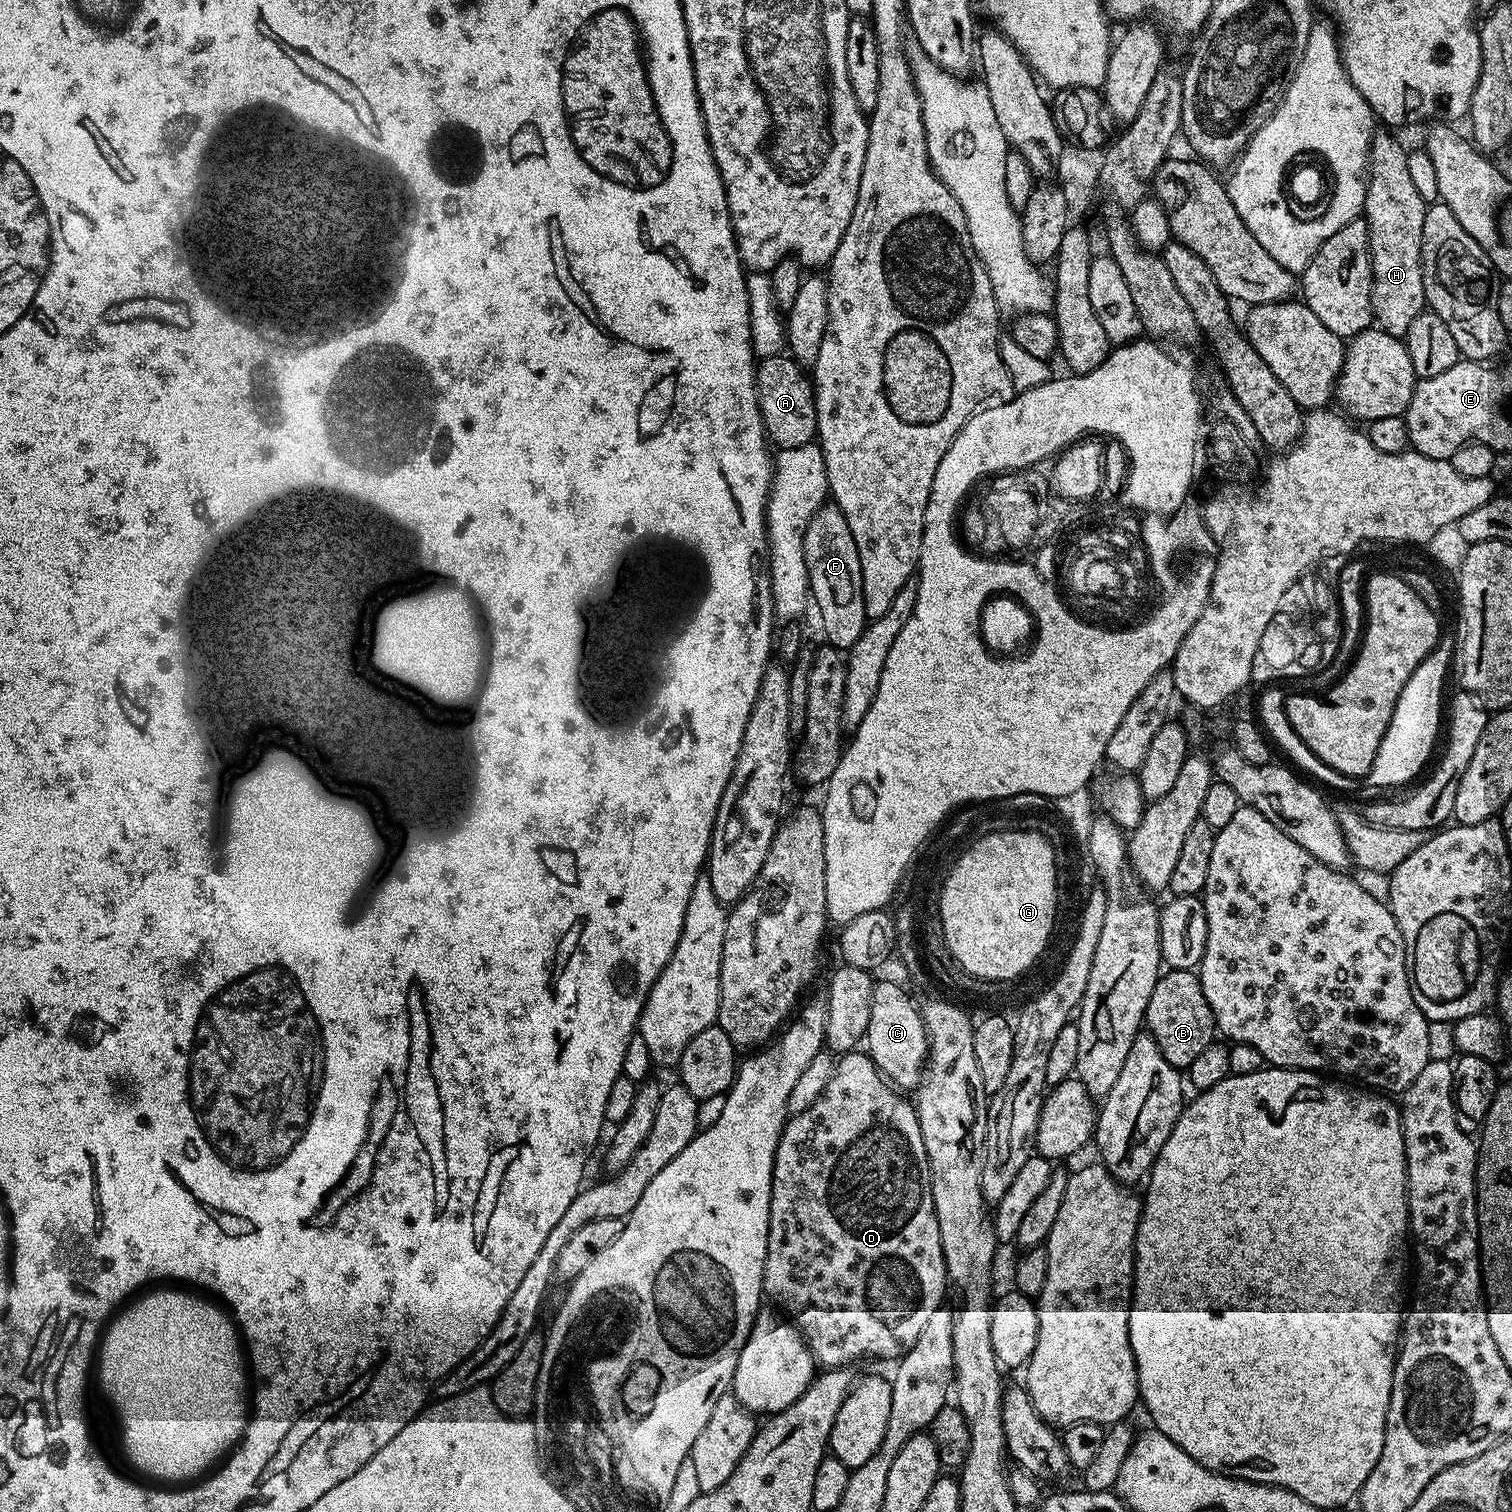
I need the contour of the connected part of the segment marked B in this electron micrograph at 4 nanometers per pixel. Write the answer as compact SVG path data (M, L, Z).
M1168 970L1161 975L1154 986L1154 994L1150 994L1150 1002L1144 1015L1147 1035L1158 1042L1158 1050L1162 1050L1162 1058L1170 1062L1178 1070L1187 1070L1206 1050L1206 1046L1214 1043L1218 1029L1216 1019L1210 1010L1210 1002L1206 1002L1206 994L1202 994L1199 975L1195 971L1177 972Z

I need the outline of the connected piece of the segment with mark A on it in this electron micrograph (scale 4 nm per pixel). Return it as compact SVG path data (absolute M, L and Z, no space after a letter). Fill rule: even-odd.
M791 355L765 356L756 365L756 397L764 431L777 449L813 443L816 436L816 393L809 373Z

